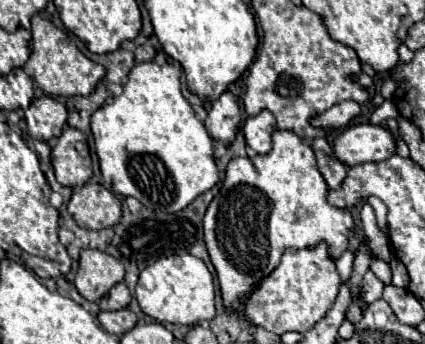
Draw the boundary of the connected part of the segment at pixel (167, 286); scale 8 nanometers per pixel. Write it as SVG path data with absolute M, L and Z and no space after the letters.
M174 254L156 260L140 272L136 284L136 300L142 312L162 324L174 322L184 326L196 326L200 320L212 320L216 316L214 298L214 278L206 264L192 254Z

